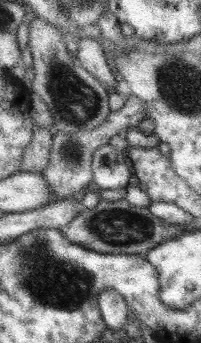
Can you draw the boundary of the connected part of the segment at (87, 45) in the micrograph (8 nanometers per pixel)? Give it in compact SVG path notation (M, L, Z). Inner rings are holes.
M91 37L80 38L78 50L75 54L79 59L79 64L94 77L97 77L103 85L114 87L118 85L114 80L112 70L108 66L100 41Z

